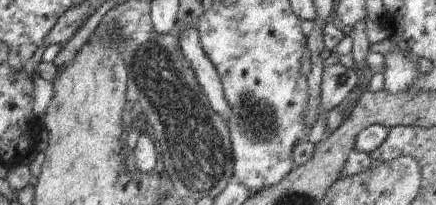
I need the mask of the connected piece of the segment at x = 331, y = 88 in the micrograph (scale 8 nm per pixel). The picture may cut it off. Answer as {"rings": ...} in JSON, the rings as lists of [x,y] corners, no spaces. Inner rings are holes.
{"rings":[[[339,63],[324,68],[321,82],[321,100],[323,108],[329,112],[339,106],[349,92],[355,89],[358,75],[353,68],[345,67]]]}

